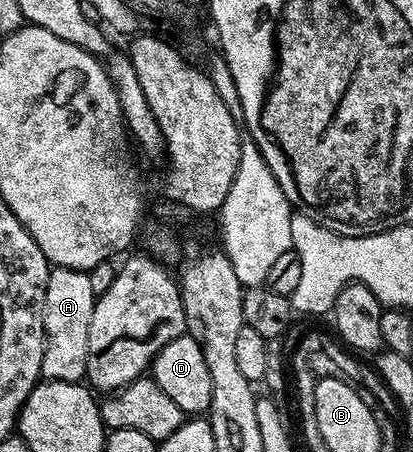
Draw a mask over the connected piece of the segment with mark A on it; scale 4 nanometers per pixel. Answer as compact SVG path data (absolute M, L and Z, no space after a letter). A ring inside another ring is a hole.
M52 266L45 293L45 309L43 310L43 333L47 344L43 350L41 369L44 380L80 382L87 374L87 354L89 353L89 321L93 321L93 309L97 296L93 293L93 284L87 272Z

